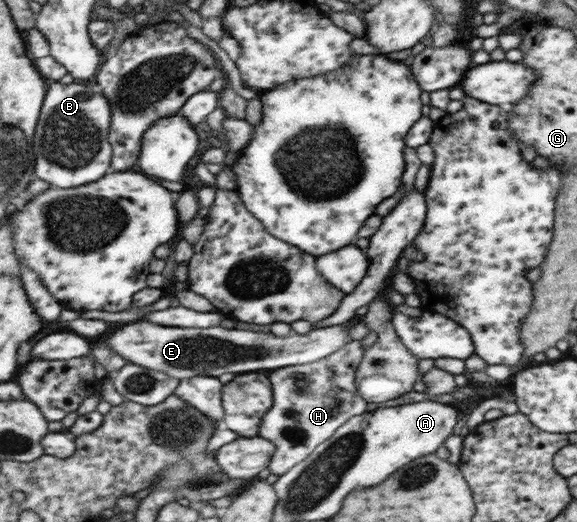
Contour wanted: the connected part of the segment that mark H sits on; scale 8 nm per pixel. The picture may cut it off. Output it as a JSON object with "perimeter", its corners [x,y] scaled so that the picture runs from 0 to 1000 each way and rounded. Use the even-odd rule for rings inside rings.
{"perimeter":[[[608,651],[555,692],[496,701],[492,709],[463,713],[468,732],[471,778],[463,785],[449,816],[449,837],[475,851],[464,900],[478,912],[492,908],[506,893],[532,881],[548,858],[565,845],[589,814],[607,799],[627,793],[638,778],[615,739],[615,716],[629,692],[624,651]]]}

